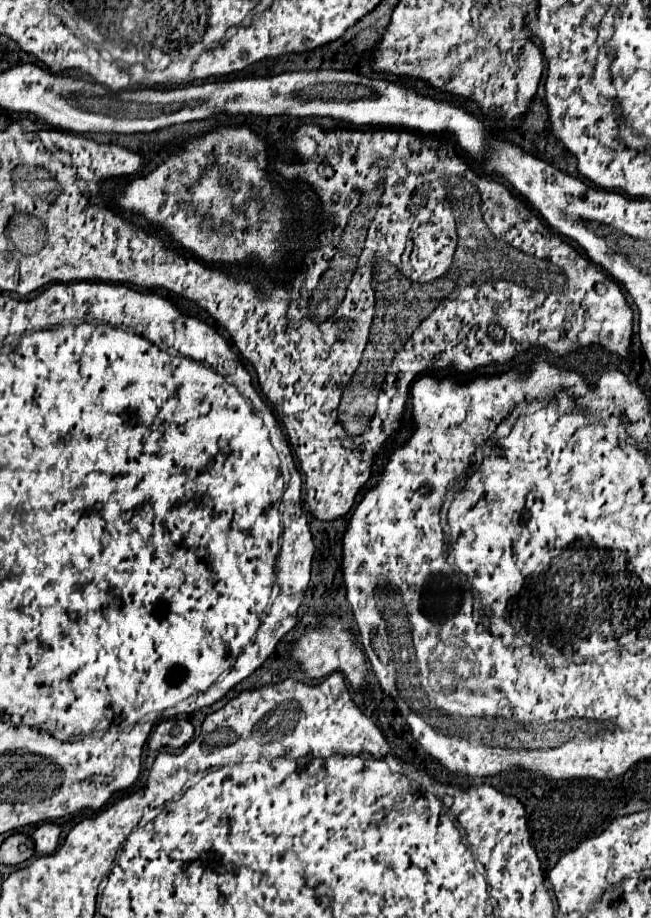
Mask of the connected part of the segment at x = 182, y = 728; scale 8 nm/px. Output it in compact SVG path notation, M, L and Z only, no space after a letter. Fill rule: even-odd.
M171 718L163 720L157 724L153 734L149 736L149 748L151 750L161 750L161 748L183 748L185 744L191 742L195 730L193 724L185 718Z

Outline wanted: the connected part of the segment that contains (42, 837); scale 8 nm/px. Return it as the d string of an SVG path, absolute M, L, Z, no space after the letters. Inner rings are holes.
M45 822L45 824L41 824L41 826L33 832L35 852L41 852L41 854L51 854L51 852L55 852L55 848L57 848L57 844L59 844L59 836L61 836L61 826L57 826L55 822Z

